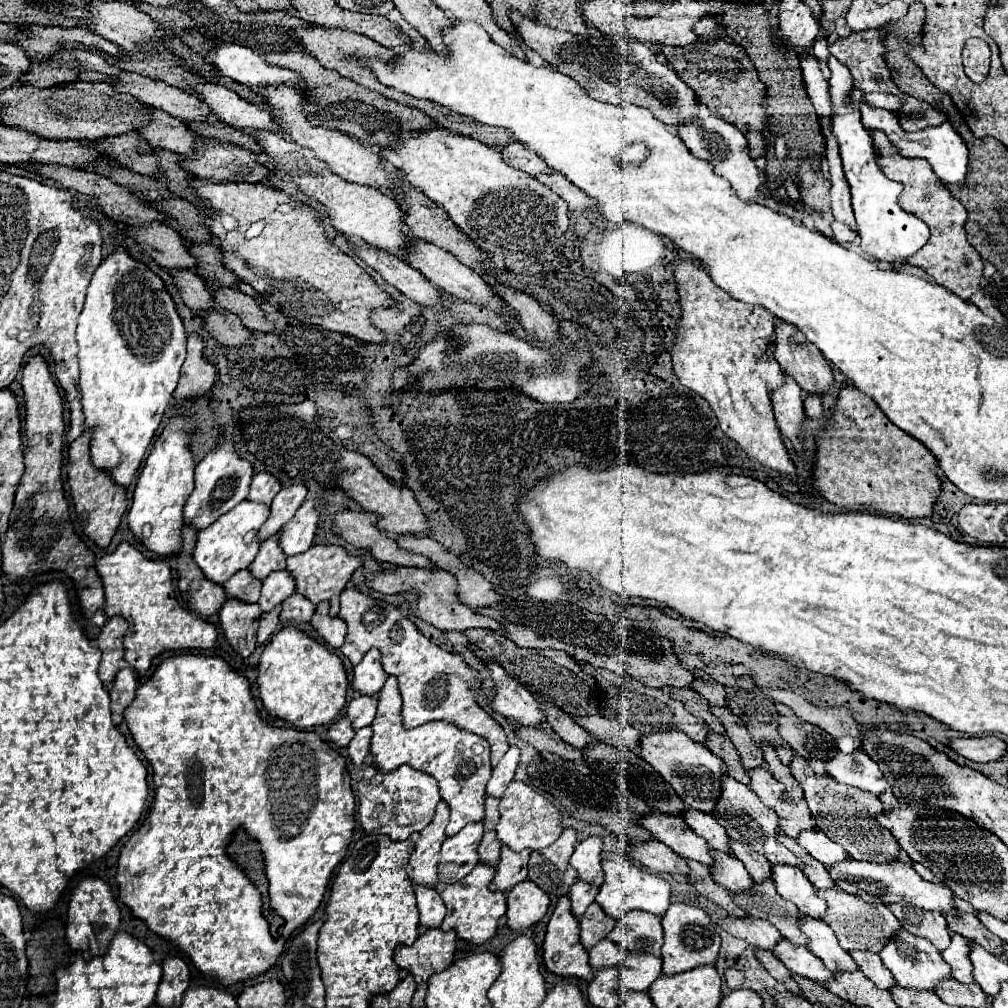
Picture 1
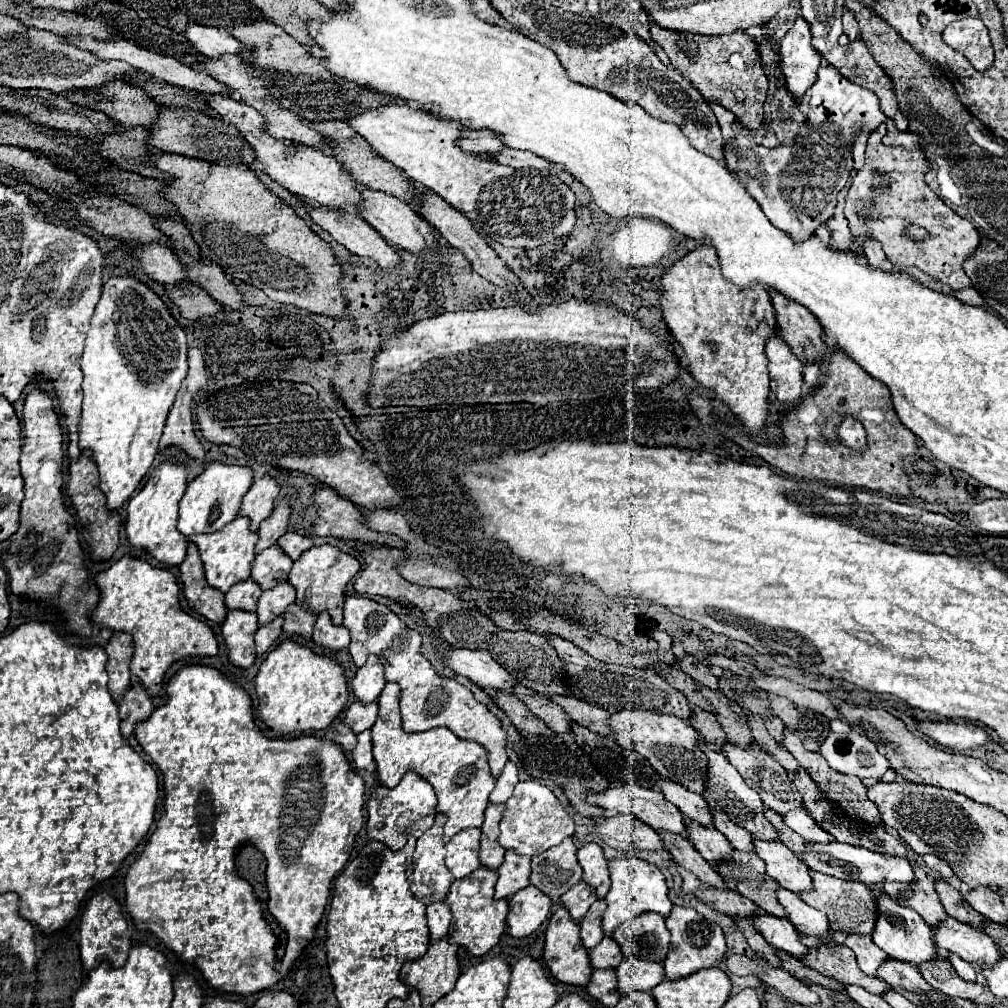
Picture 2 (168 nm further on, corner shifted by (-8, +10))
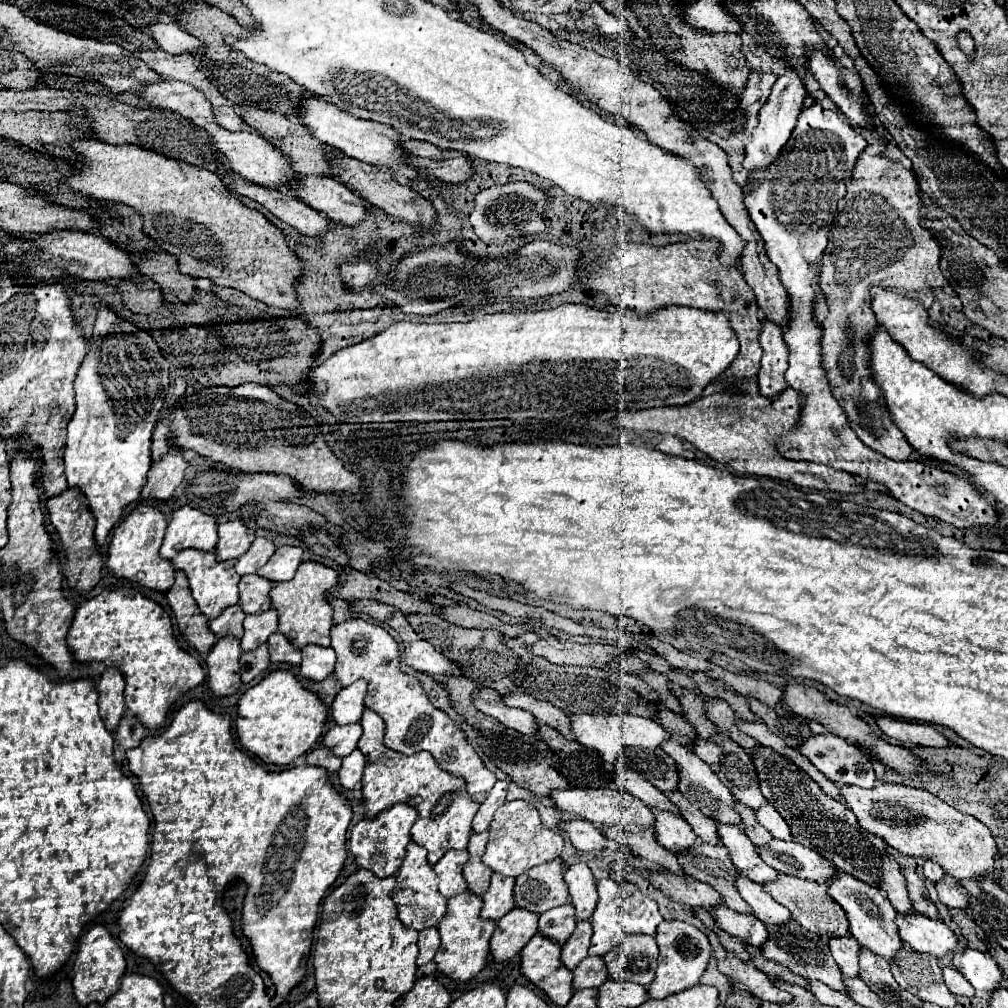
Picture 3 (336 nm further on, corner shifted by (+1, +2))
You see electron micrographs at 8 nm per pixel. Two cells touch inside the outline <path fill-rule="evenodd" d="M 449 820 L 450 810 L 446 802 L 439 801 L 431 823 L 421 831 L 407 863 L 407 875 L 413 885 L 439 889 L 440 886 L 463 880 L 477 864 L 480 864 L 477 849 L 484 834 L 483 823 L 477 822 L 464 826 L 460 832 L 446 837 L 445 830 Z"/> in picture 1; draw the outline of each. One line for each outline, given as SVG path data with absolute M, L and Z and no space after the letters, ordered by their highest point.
M439 801L431 823L421 831L407 863L407 875L413 885L440 888L438 862L449 820L450 810L446 802Z
M482 822L464 826L460 832L445 837L438 862L440 886L463 880L479 863L477 849L484 834Z

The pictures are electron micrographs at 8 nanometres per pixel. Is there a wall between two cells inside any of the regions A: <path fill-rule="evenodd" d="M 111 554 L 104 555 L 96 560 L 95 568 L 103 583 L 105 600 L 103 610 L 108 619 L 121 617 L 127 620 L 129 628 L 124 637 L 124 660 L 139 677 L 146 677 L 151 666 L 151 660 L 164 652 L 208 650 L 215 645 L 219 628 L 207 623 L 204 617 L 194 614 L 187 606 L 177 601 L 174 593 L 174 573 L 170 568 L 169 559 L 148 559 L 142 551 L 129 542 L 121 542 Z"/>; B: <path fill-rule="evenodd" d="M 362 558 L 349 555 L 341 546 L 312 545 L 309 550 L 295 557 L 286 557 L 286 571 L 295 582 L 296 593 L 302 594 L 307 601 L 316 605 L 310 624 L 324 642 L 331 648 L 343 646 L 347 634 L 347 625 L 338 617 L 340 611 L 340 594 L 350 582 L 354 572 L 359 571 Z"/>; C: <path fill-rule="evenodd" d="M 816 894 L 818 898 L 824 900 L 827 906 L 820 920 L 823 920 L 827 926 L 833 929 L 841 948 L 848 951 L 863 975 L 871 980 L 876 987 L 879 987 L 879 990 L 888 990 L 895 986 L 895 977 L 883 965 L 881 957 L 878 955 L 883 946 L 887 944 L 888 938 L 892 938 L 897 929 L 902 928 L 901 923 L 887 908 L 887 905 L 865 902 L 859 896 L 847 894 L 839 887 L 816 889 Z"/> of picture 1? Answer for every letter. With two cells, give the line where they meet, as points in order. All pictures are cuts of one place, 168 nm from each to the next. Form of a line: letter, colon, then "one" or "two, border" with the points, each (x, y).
A: one
B: two, border (316, 605), (324, 600), (329, 606), (328, 612), (332, 616), (337, 617)
C: two, border (848, 951), (851, 949), (863, 949), (877, 953)

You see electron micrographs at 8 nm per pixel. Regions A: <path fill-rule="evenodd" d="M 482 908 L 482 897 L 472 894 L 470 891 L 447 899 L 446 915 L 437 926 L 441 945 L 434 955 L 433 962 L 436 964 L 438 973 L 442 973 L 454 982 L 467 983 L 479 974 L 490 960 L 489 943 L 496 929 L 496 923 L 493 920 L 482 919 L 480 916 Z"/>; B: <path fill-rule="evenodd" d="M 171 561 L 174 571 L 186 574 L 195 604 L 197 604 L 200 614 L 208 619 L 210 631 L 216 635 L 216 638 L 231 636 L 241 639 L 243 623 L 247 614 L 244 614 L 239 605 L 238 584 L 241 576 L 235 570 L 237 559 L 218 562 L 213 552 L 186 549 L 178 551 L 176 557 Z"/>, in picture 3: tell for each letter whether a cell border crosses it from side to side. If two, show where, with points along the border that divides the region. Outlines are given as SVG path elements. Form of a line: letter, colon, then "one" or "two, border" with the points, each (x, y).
A: one
B: two, border (238, 604), (229, 605), (209, 621)

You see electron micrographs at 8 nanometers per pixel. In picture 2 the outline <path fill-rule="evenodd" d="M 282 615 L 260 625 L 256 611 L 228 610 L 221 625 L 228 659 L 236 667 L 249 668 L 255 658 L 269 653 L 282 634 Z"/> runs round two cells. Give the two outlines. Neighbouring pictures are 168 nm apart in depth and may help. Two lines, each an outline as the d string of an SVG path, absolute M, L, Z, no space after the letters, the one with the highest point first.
M240 609L228 610L225 620L221 625L222 636L228 648L228 659L236 667L249 668L257 658L255 633L259 630L260 624L256 611L244 611Z
M278 615L270 623L260 625L254 636L258 657L266 654L266 652L269 653L272 649L275 641L282 634L282 624L283 617Z

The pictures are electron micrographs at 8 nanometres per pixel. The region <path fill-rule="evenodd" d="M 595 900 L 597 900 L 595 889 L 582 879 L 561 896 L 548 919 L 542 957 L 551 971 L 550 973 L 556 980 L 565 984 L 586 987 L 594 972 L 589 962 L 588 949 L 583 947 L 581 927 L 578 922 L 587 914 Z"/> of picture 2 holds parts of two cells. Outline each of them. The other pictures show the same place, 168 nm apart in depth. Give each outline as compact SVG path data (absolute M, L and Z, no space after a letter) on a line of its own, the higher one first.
M582 879L561 896L558 904L565 906L575 922L579 922L595 900L597 900L595 889Z
M560 904L553 908L545 931L543 958L550 973L560 982L568 985L586 987L594 972L589 962L588 949L583 947L580 934L581 927L569 914L569 910Z

